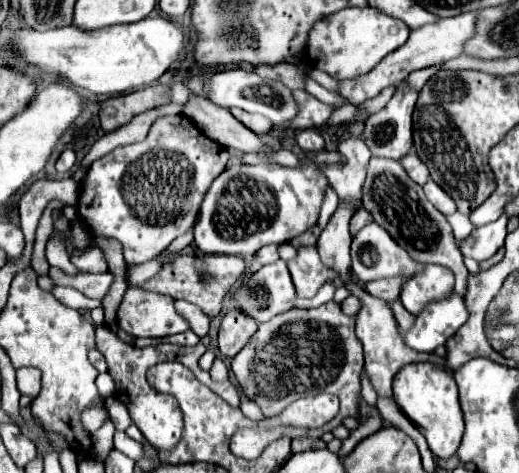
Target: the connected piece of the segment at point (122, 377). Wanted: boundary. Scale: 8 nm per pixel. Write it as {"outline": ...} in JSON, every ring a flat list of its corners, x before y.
{"outline":[[99,325,97,327,97,349,105,355,107,365,109,365,109,375,115,381,115,395,117,399,127,407,131,421,139,427,139,431,143,433,143,437,155,447,155,449,171,449,175,447,175,443,181,439,181,411,177,407,177,401,173,399,173,395,163,395,157,393,149,383,147,383,147,369,161,363,161,361,169,361,169,359,193,359,193,369,195,371,203,371,199,369,197,361,199,357,205,353,205,347,177,347,177,345,169,345,169,343,161,343,155,347,145,347,139,349,135,345,127,345,123,343,109,327]]}

